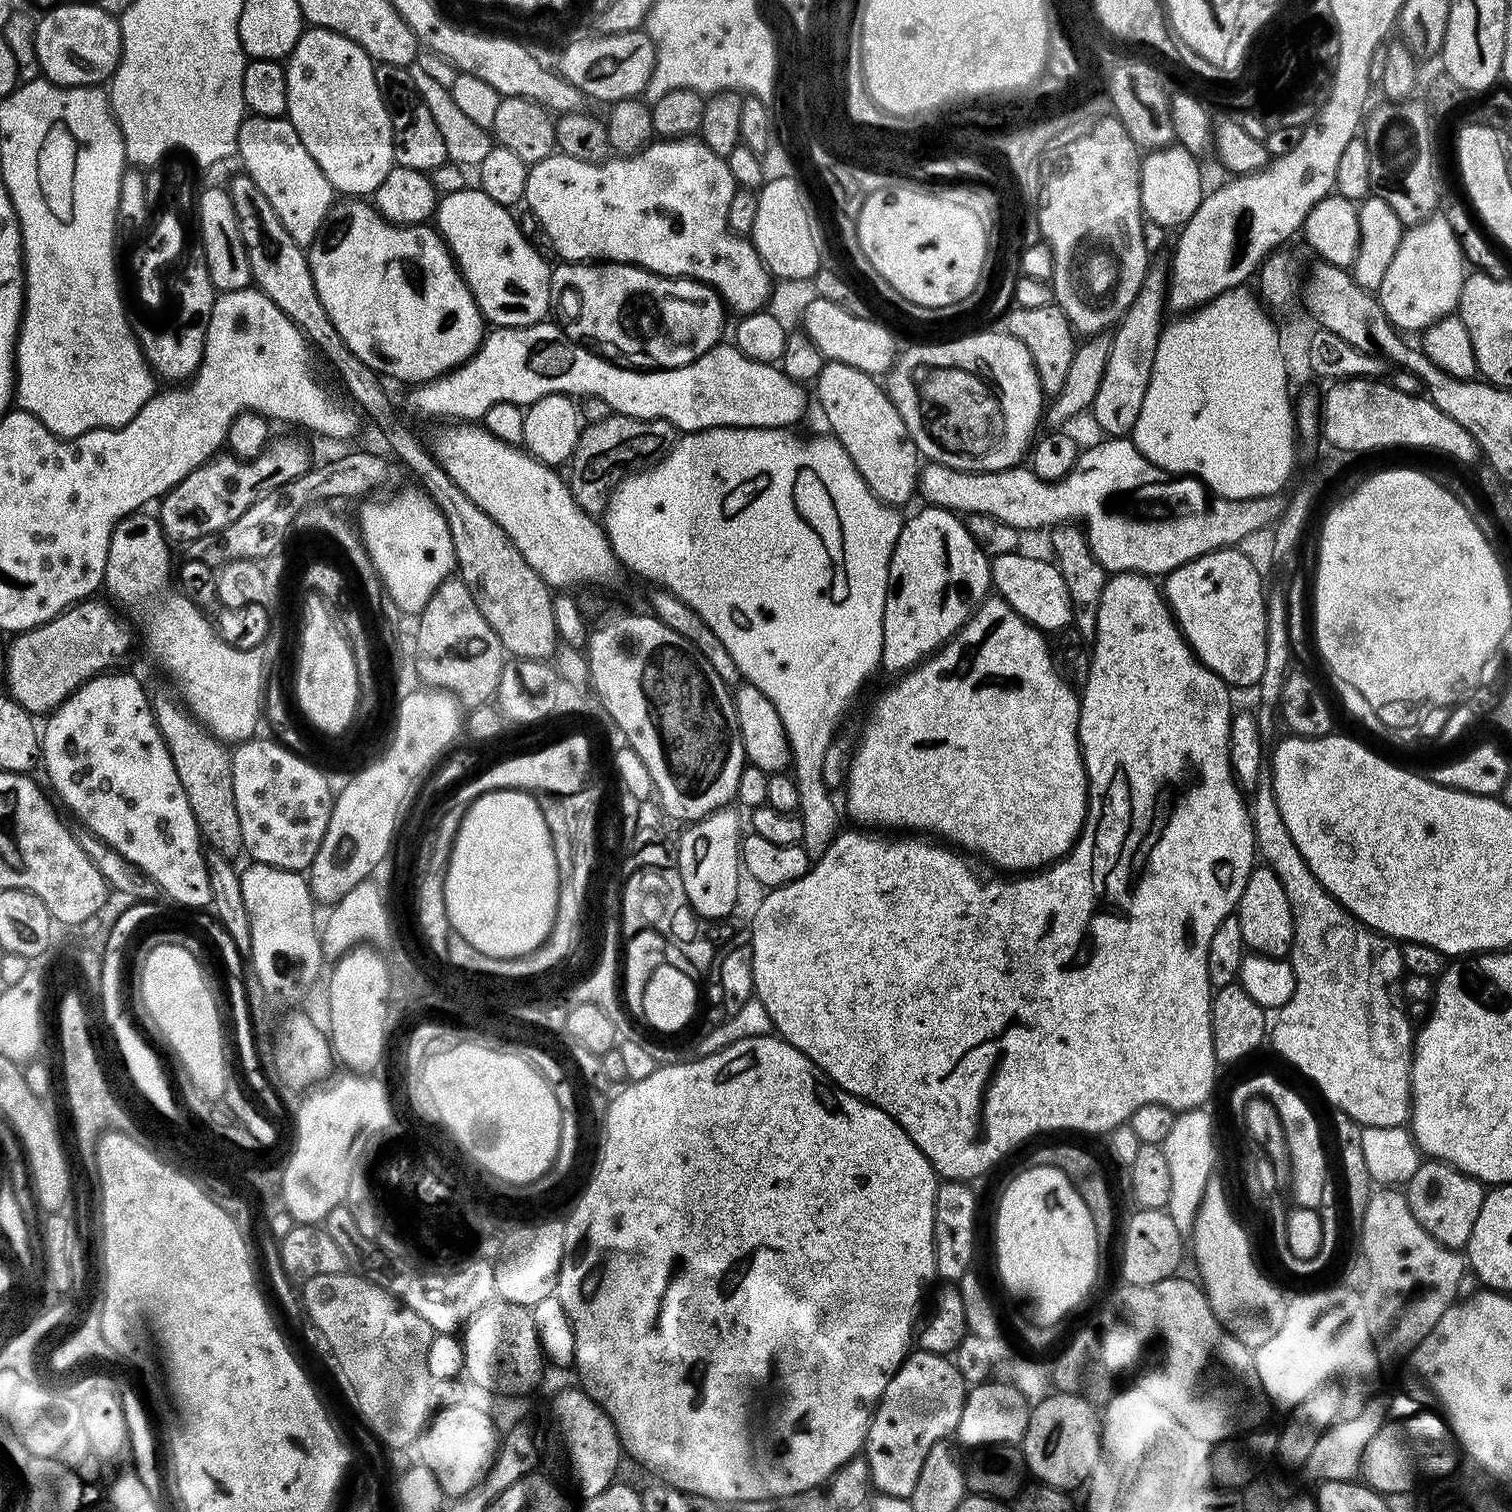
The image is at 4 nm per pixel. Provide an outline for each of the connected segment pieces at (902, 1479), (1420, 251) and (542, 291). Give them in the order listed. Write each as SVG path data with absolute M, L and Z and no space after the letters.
M916 1350L905 1356L900 1369L890 1378L872 1414L872 1421L868 1423L868 1435L864 1437L862 1452L868 1461L871 1487L877 1493L911 1498L914 1485L918 1482L918 1470L922 1470L922 1462L926 1462L930 1446L947 1441L955 1433L958 1418L962 1418L965 1395L966 1385L962 1374L958 1374L955 1363L947 1355Z
M1433 214L1405 231L1386 274L1382 274L1378 299L1397 330L1420 334L1457 311L1465 275L1466 261L1447 215Z
M469 186L439 197L434 227L451 250L485 321L497 328L528 328L541 323L552 308L552 268L508 212L480 187Z

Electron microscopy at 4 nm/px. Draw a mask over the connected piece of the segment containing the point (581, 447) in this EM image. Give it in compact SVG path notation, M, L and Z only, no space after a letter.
M613 414L602 418L602 422L584 424L572 452L572 473L566 476L572 497L582 510L599 517L607 509L608 499L621 480L663 458L676 445L677 439L678 429L665 420L639 420Z

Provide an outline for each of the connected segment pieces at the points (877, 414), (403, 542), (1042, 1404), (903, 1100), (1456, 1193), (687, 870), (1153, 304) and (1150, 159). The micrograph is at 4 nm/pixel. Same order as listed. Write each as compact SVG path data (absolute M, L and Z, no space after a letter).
M830 360L824 363L822 370L816 375L814 387L816 387L816 396L814 392L815 403L816 400L820 403L820 408L824 411L824 416L828 419L829 426L832 427L832 429L830 429L831 435L846 450L846 454L850 454L850 458L854 462L854 466L858 470L858 474L862 474L862 478L866 482L866 486L870 486L872 493L878 497L878 499L884 501L885 504L890 504L893 506L901 506L900 504L906 503L912 495L915 497L918 492L918 463L916 464L916 458L918 459L918 451L911 438L908 436L907 428L903 424L902 414L900 414L895 408L895 402L888 395L885 385L881 383L877 377L869 374L869 372L863 372L854 366L843 364L837 360Z
M401 487L392 494L397 496L389 500L376 500L373 504L362 505L360 524L358 522L360 539L380 576L383 591L404 614L423 612L434 590L438 590L438 586L449 579L457 567L454 542L443 510L422 487L413 487Z
M1057 1391L1045 1400L1035 1401L1028 1414L1022 1451L1027 1471L1031 1475L1033 1472L1039 1483L1061 1490L1087 1485L1094 1462L1098 1462L1099 1449L1100 1416L1090 1401Z
M1118 572L1109 575L1106 586L1102 590L1102 598L1098 602L1096 611L1096 635L1090 644L1090 659L1088 662L1088 676L1082 681L1082 695L1080 696L1080 752L1084 755L1084 769L1088 775L1088 813L1084 819L1084 828L1076 839L1072 851L1063 860L1043 869L1033 870L1027 874L1017 875L1015 878L1000 878L1004 880L983 880L966 861L955 847L945 846L940 842L933 842L920 834L877 834L872 830L856 830L860 832L841 831L833 840L831 846L809 867L807 874L794 882L784 884L781 888L768 891L758 914L750 922L752 931L753 954L753 986L755 999L766 1006L766 1014L772 1019L772 1027L781 1040L794 1046L806 1058L810 1058L817 1068L836 1085L842 1092L849 1092L859 1100L881 1108L894 1122L906 1130L911 1136L914 1146L922 1150L922 1154L932 1164L937 1177L944 1180L965 1180L972 1176L972 1172L980 1172L980 1168L993 1171L997 1167L996 1156L1004 1152L1004 1148L1016 1145L1020 1136L1028 1136L1028 1132L1036 1132L1036 1128L1045 1128L1049 1134L1055 1133L1056 1128L1069 1128L1072 1132L1101 1132L1107 1134L1119 1124L1127 1124L1128 1119L1138 1110L1138 1106L1147 1104L1161 1104L1172 1109L1173 1113L1189 1112L1191 1108L1199 1108L1209 1103L1212 1096L1212 1087L1216 1084L1216 1068L1218 1061L1214 1054L1212 1041L1212 997L1214 989L1207 973L1207 948L1211 944L1214 932L1223 920L1235 913L1236 905L1242 898L1242 890L1246 890L1246 882L1250 878L1252 869L1258 860L1256 839L1252 829L1252 817L1249 805L1246 803L1245 793L1236 782L1236 775L1230 766L1230 726L1234 715L1232 696L1229 685L1222 677L1211 672L1200 662L1192 652L1192 647L1184 638L1180 625L1176 623L1172 609L1167 600L1158 591L1158 584L1153 577L1141 576L1139 572Z
M1429 1159L1421 1163L1420 1169L1408 1181L1406 1195L1410 1210L1420 1225L1435 1240L1442 1242L1442 1246L1460 1250L1467 1245L1474 1230L1474 1222L1478 1222L1478 1210L1482 1210L1486 1188L1479 1180L1459 1172L1454 1166Z
M725 806L702 819L689 823L678 839L677 864L686 886L686 898L697 916L708 920L720 920L734 913L734 898L738 895L738 878L742 871L740 858L740 816Z
M1153 263L1148 273L1142 278L1142 286L1125 310L1124 316L1115 325L1111 333L1112 345L1110 358L1106 358L1106 372L1102 374L1102 382L1098 385L1098 394L1094 394L1094 402L1090 416L1096 419L1098 427L1108 438L1124 438L1138 422L1138 414L1142 410L1142 402L1146 398L1146 390L1150 386L1150 374L1154 366L1154 354L1158 350L1160 333L1166 323L1166 305L1168 302L1169 269Z
M1179 146L1149 151L1140 162L1140 210L1149 221L1164 228L1179 229L1198 210L1206 198L1206 188L1200 185L1197 157Z

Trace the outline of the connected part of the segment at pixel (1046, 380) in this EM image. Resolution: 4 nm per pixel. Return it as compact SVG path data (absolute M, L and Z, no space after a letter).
M1055 303L1046 306L1009 308L1009 312L1004 316L1003 331L1022 342L1030 352L1044 396L1048 398L1057 396L1062 390L1062 384L1066 382L1066 370L1070 366L1070 358L1078 347L1077 337L1072 331L1071 324L1068 323L1066 314L1061 308L1056 307Z

